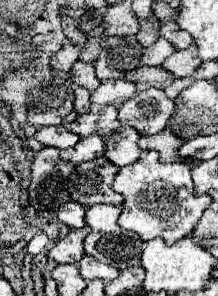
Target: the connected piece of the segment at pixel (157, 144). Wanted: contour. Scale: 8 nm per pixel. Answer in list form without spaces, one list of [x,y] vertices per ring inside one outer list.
[[[170,127],[164,129],[164,131],[158,133],[158,135],[150,135],[150,137],[144,135],[144,137],[140,137],[140,141],[138,141],[138,145],[140,145],[142,149],[146,149],[146,151],[154,149],[154,151],[158,151],[160,157],[162,157],[162,161],[166,161],[166,163],[184,159],[184,157],[178,155],[178,149],[182,147],[182,143],[184,143],[184,139],[180,139],[178,135],[174,135]]]

